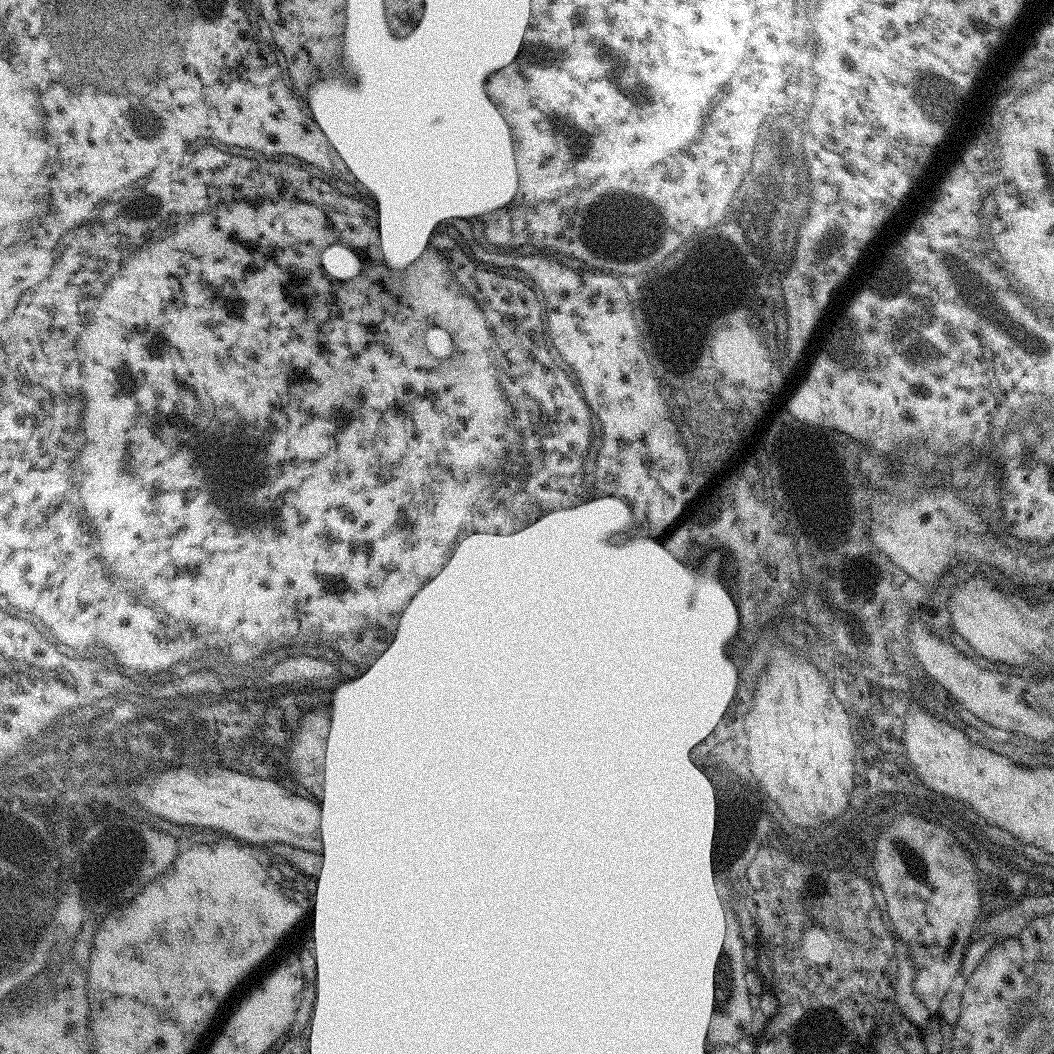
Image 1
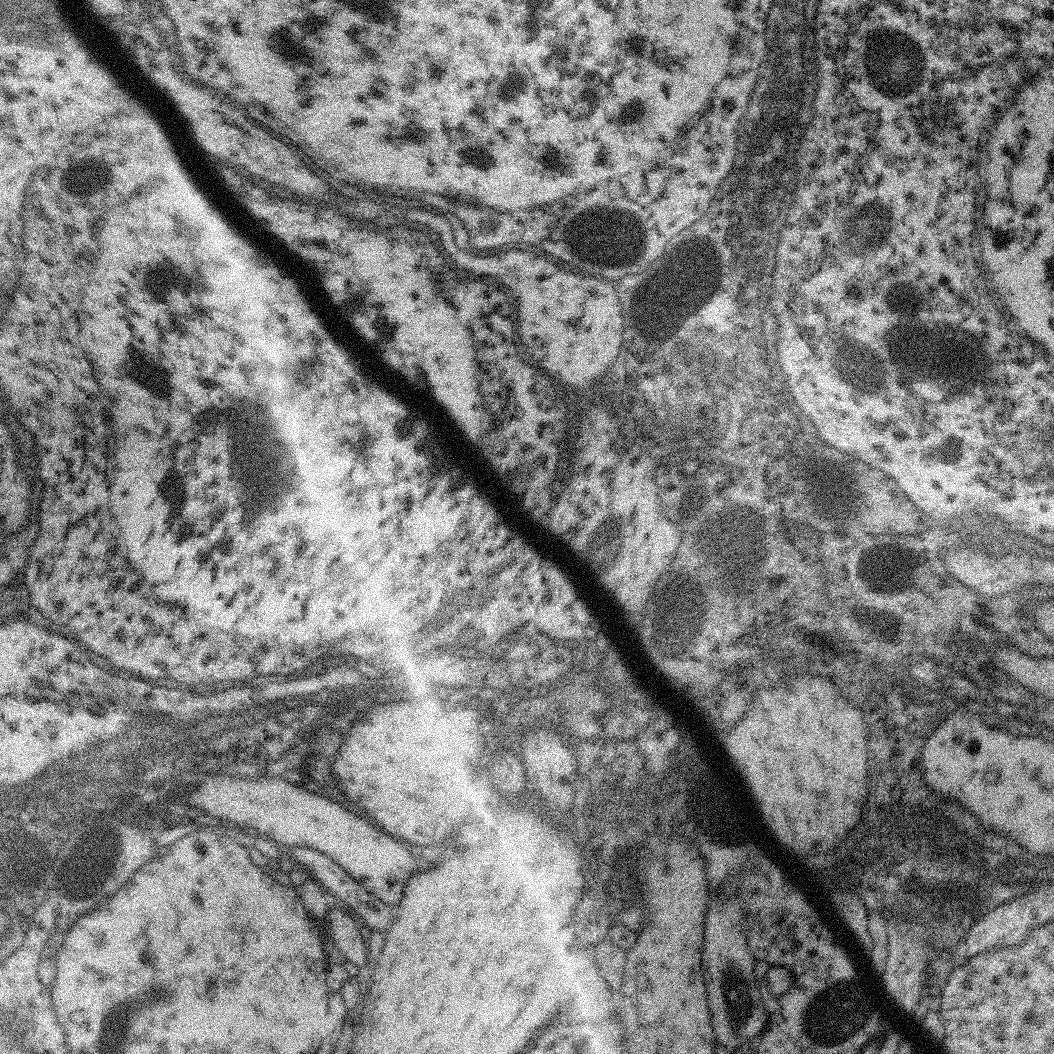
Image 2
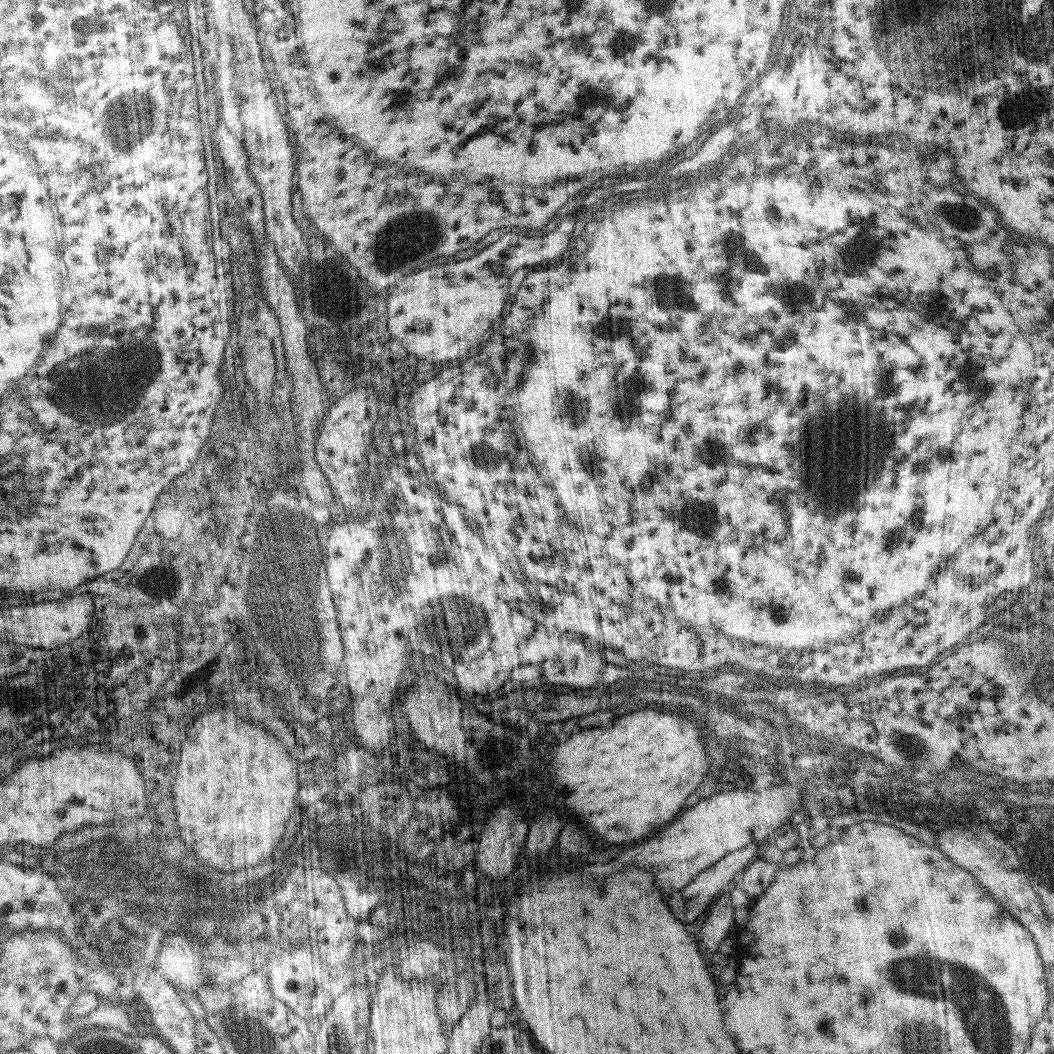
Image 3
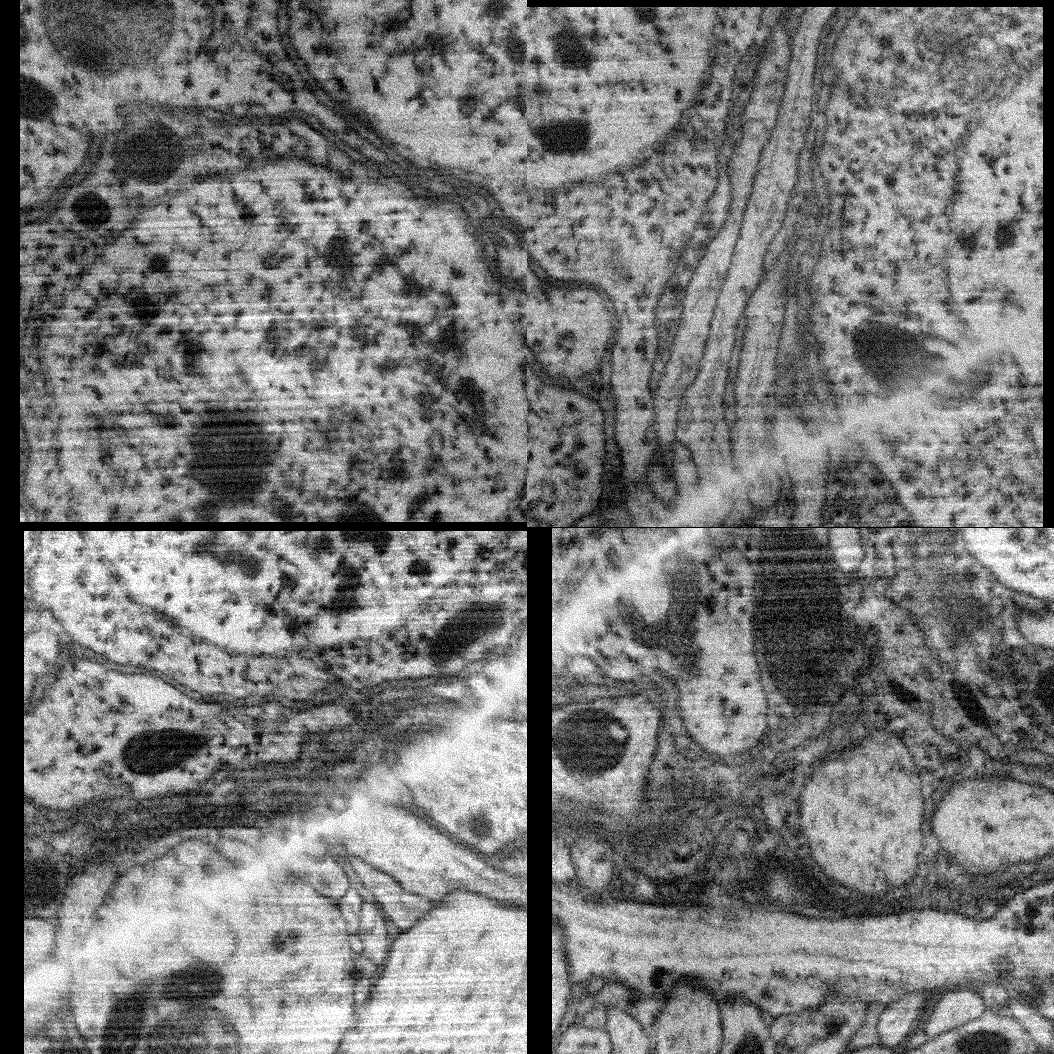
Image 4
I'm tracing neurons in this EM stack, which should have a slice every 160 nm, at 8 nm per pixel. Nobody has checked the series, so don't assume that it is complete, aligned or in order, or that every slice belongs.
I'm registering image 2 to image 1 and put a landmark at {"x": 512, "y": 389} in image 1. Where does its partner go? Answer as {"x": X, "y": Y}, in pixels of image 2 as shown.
{"x": 475, "y": 384}

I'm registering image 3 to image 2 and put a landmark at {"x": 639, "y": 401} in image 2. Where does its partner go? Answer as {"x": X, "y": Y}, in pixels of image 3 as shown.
{"x": 364, "y": 402}

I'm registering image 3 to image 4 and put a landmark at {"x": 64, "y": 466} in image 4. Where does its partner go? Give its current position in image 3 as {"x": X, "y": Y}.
{"x": 1008, "y": 470}

